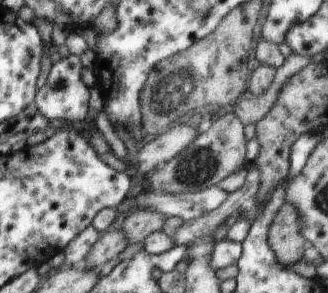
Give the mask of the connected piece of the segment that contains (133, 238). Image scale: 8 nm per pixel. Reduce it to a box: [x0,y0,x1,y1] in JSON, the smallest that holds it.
[118,210,167,245]

